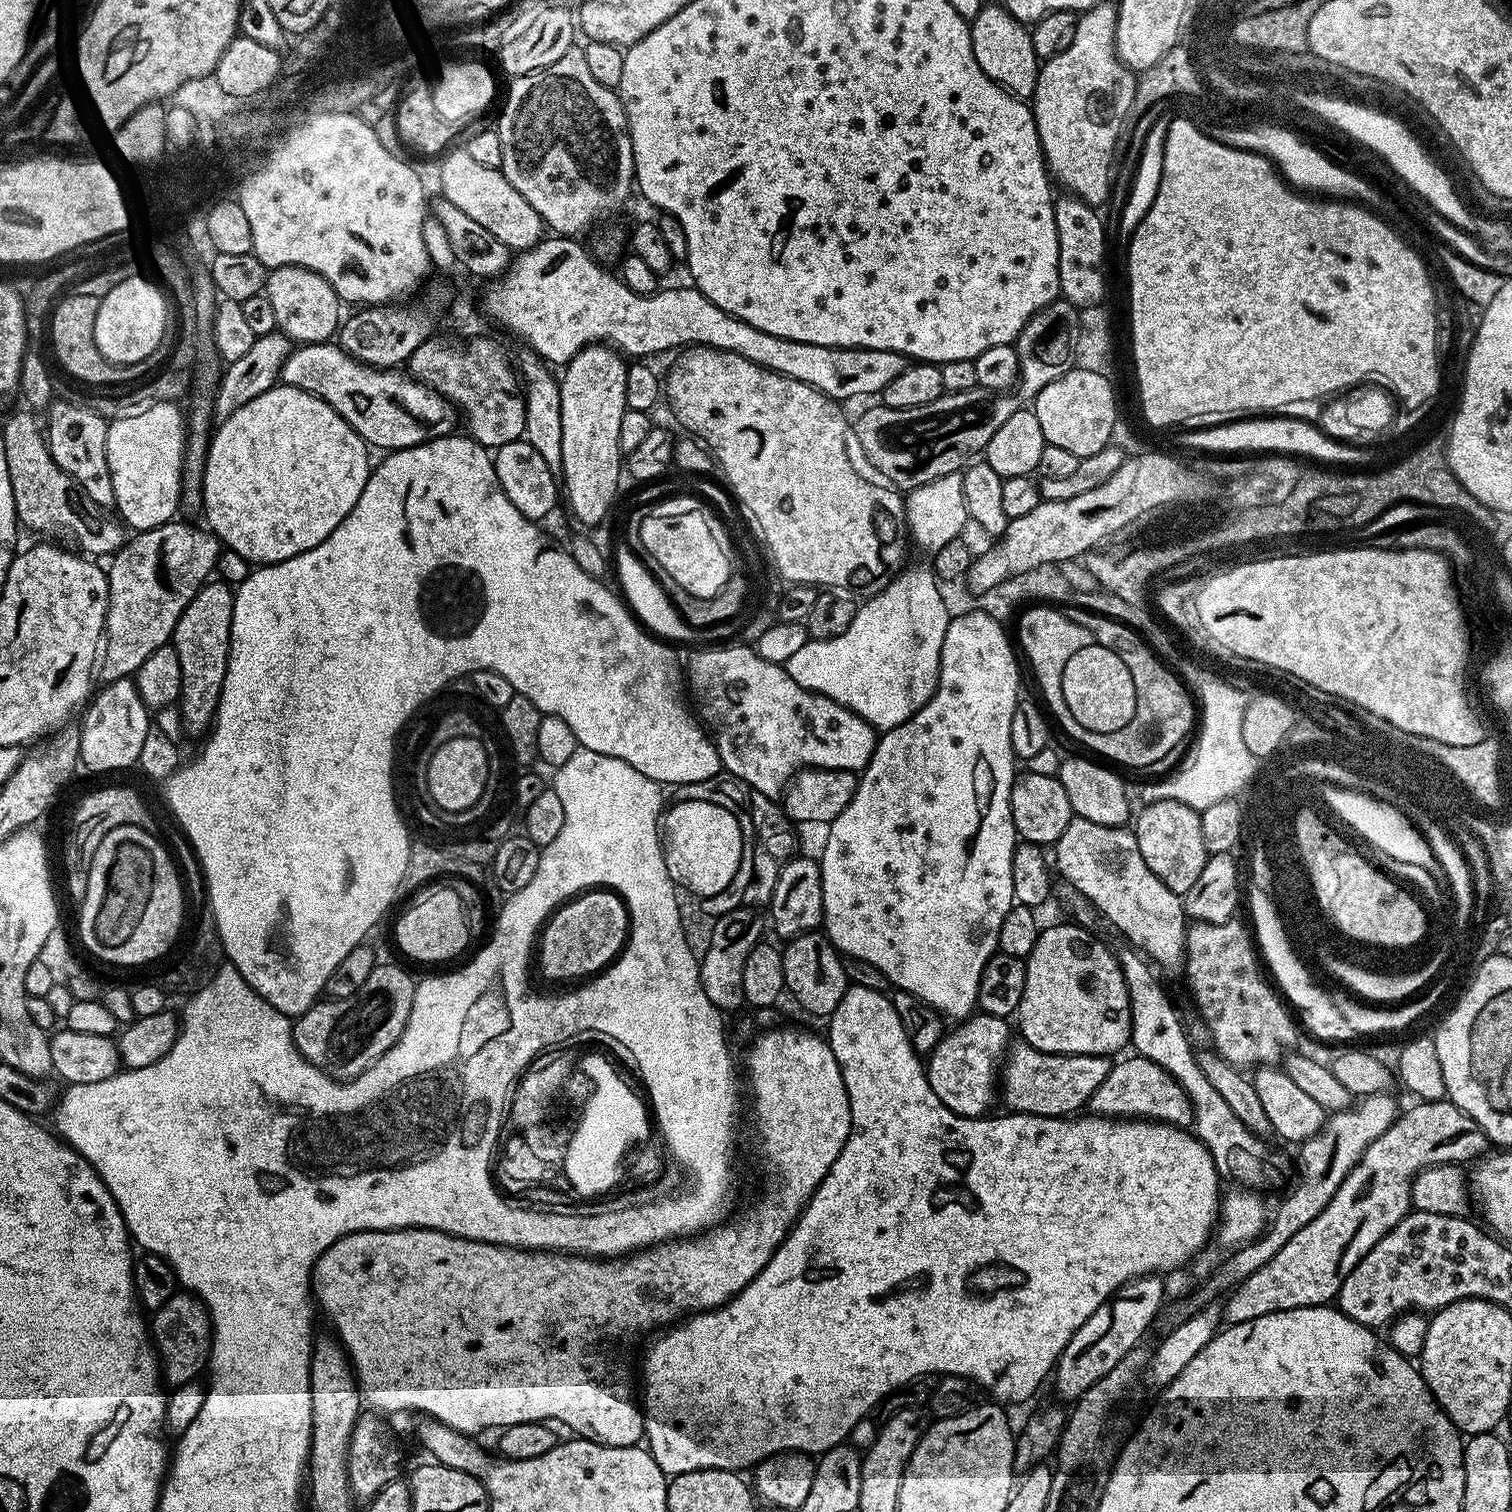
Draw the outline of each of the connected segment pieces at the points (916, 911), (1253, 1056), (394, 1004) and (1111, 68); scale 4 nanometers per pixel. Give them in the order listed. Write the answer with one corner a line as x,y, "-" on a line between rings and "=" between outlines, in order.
976,608
976,610
966,612
960,616
953,615
949,619
946,638
942,642
942,650
940,651
940,677
936,683
934,694
912,715
911,720
902,722
897,728
890,729
889,732
883,733
877,739
876,749
870,758
870,762
859,773
856,781
856,789
854,790
854,798
850,802
850,806
846,806
846,810
842,810
842,814
838,814
838,818
834,818
831,824
827,825
828,841
824,844
824,853
818,856
820,873
822,874
822,906
824,907
822,932
823,935
828,937
832,947
845,957
853,960
861,960
862,962
870,962
870,966
878,966
878,970
882,970
882,974
886,974
889,985
893,989
914,994
914,998
918,998
923,1004
929,1004
929,1006
936,1009
937,1012
943,1014
945,1017
951,1018
953,1016
953,1021
956,1022
967,1020
969,1016
973,1015
974,1009
977,1007
978,986
982,982
982,970
986,970
986,962
990,962
990,958
996,955
1000,947
998,930
1002,930
1002,922
1006,919
1006,914
1010,914
1015,901
1014,874
1011,872
1010,866
1014,866
1014,850
1018,843
1018,837
1016,835
1016,827
1012,821
1010,794
1012,793
1012,783
1016,781
1018,775
1018,767
1016,768
1018,758
1014,754
1012,743
1010,742
1010,718
1014,718
1014,710
1022,699
1022,693
1020,693
1020,664
1016,661
1016,654
1004,628
1005,625
1001,621
992,618
983,608
=
1233,918
1222,922
1221,924
1210,924
1208,922
1192,922
1187,925
1184,933
1184,950
1186,953
1186,969
1188,968
1188,988
1192,991
1192,1000
1200,1007
1200,1012
1204,1015
1204,1024
1208,1027
1208,1032
1212,1035
1211,1047
1226,1062
1230,1062
1235,1068
1241,1070
1252,1070
1257,1066
1272,1066
1277,1063
1285,1055
1286,1049
1296,1040
1296,1024
1292,1021
1289,1005
1278,995
1277,989
1266,979
1265,973
1262,971
1261,961
1258,959
1258,948
1254,943
1254,936
1247,927
1243,928
1239,924
1239,919
=
377,963
357,993
340,999
321,999
313,1004
310,1010
295,1017
292,1040
296,1043
296,1049
300,1051
302,1058
321,1068
327,1076
335,1076
337,1080
351,1080
352,1077
365,1072
378,1057
390,1050
390,1046
394,1046
394,1042
398,1042
404,1027
408,1025
416,986
417,981
412,980
406,969
399,968
396,964
=
1098,2
1080,16
1078,30
1074,30
1074,42
1070,42
1062,54
1054,54
1054,58
1041,63
1036,89
1030,97
1032,117
1051,179
1059,187
1061,184
1065,193
1093,206
1107,205
1112,195
1112,155
1116,152
1116,144
1121,143
1120,132
1124,129
1130,102
1134,102
1137,81
1132,69
1126,67
1116,53
1116,9
1115,3

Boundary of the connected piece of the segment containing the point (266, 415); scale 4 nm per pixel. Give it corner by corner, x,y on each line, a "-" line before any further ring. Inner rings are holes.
277,383
275,387
266,390
264,394
259,394
252,402
246,403
240,410
235,410
230,418
219,421
220,429
211,433
208,442
208,457
204,463
204,494
202,497
202,513
208,521
207,527
217,536
221,545
225,549
240,554
241,558
248,561
252,566
275,566
278,562
293,560
298,554
314,550
354,510
358,498
362,498
362,490
366,490
366,482
370,471
368,464
369,445
365,444
363,438
345,422
322,398
310,394
306,390
298,390
289,384

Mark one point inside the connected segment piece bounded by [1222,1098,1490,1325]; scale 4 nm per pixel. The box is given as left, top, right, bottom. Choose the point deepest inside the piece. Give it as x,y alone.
1308,1272

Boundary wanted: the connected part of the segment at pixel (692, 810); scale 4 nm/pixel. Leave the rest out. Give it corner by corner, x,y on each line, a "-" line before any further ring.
676,800
673,805
673,808
669,812
667,809
662,816
662,847
670,878
674,882
688,884
689,888
695,888
697,892
714,892
717,896
722,896
724,884
728,883
728,879
732,879
732,872
735,872
736,860
746,854
746,832
742,821
730,810
712,802

